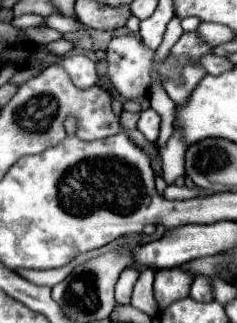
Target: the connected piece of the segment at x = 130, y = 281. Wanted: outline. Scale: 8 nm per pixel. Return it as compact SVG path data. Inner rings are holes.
M127 267L121 273L121 277L119 277L117 285L115 285L115 301L119 305L129 305L131 303L131 291L133 291L133 285L135 285L137 277L139 277L137 267Z

